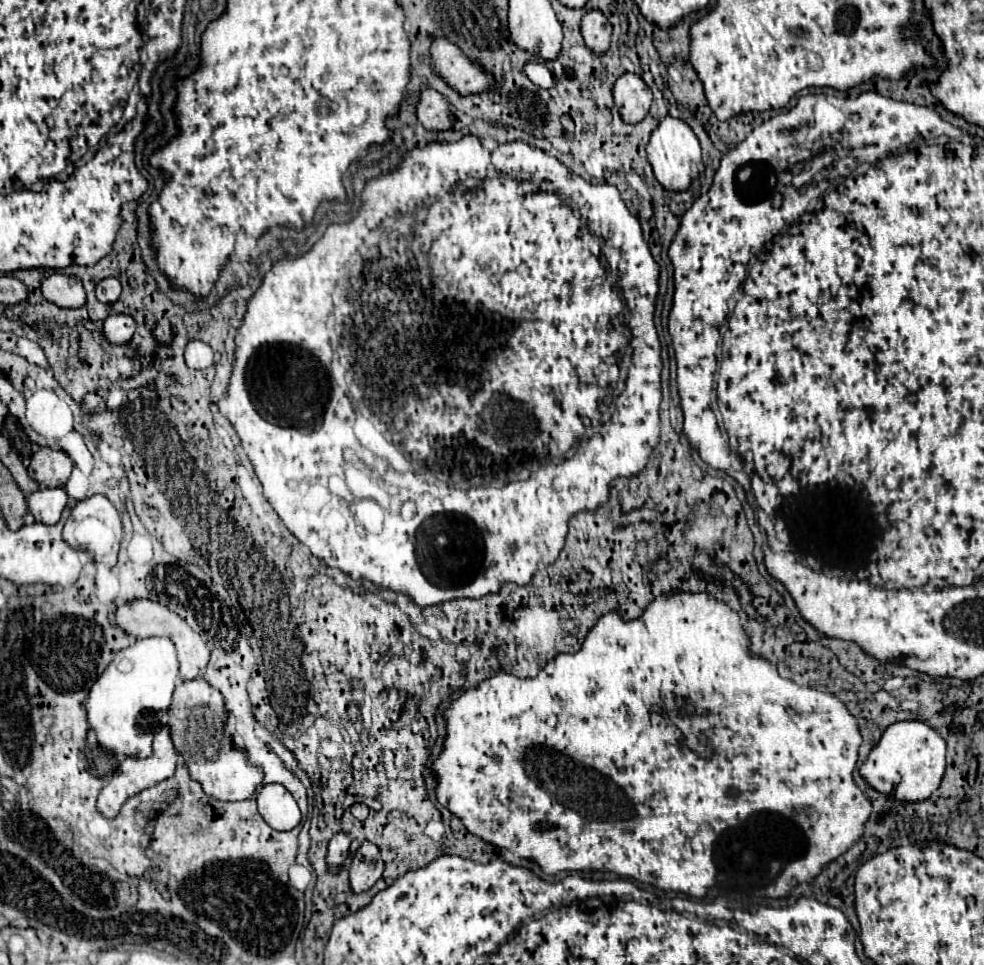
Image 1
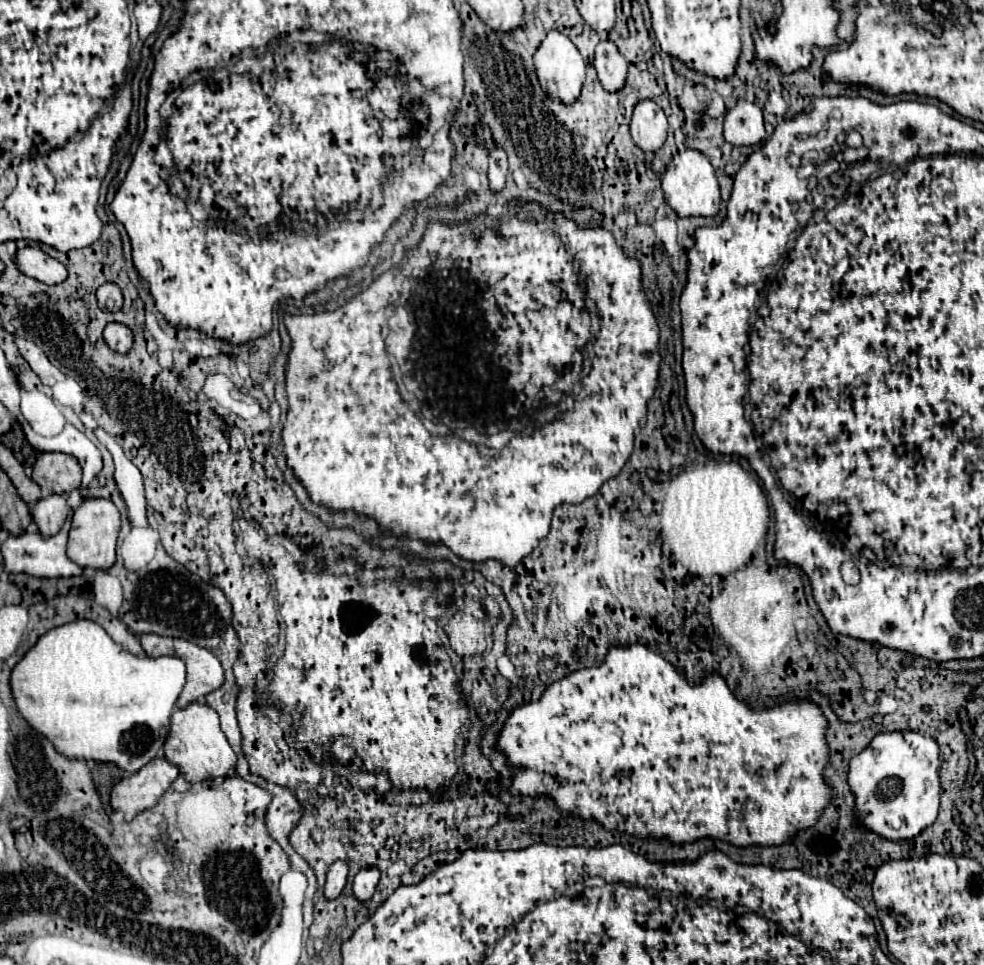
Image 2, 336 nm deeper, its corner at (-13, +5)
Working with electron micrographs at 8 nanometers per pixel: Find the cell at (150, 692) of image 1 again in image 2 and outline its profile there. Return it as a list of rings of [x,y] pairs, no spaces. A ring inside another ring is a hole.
[[[78,620],[78,622],[68,622],[68,624],[62,624],[62,626],[56,626],[54,630],[48,630],[42,638],[38,638],[38,642],[24,654],[24,658],[12,668],[12,674],[10,674],[10,690],[12,690],[12,696],[14,696],[14,702],[16,702],[16,708],[18,712],[26,718],[26,722],[30,724],[32,730],[40,732],[42,736],[46,736],[52,746],[56,748],[56,752],[60,752],[62,756],[70,758],[70,760],[96,760],[96,762],[112,762],[116,764],[118,768],[126,770],[126,772],[136,772],[140,770],[142,766],[146,766],[150,760],[158,758],[162,754],[162,746],[164,746],[164,740],[168,736],[168,726],[170,726],[170,716],[172,716],[172,710],[178,709],[174,704],[180,696],[180,692],[184,688],[186,682],[186,667],[184,662],[180,658],[174,658],[174,656],[160,656],[160,658],[148,658],[148,656],[134,656],[130,652],[126,652],[120,644],[116,644],[108,634],[106,630],[102,630],[98,624],[90,622],[90,620]]]

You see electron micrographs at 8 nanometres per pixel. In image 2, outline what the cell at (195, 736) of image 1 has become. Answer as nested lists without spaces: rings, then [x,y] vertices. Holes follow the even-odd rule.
[[[192,702],[182,710],[174,710],[170,732],[164,744],[164,756],[168,762],[178,766],[180,774],[184,774],[188,782],[226,776],[236,766],[236,754],[220,730],[218,714],[210,706],[198,702]]]

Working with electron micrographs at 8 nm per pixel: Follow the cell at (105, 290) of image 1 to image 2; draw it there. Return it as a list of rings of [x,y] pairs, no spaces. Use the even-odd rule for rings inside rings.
[[[102,284],[96,292],[96,298],[98,298],[100,310],[118,312],[122,308],[122,292],[116,284]]]

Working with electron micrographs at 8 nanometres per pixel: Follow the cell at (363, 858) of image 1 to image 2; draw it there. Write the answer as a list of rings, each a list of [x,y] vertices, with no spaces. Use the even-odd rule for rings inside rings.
[[[362,868],[356,878],[354,878],[354,896],[360,900],[360,902],[366,902],[372,898],[374,890],[376,890],[376,884],[378,884],[378,878],[380,878],[380,872],[378,868]]]

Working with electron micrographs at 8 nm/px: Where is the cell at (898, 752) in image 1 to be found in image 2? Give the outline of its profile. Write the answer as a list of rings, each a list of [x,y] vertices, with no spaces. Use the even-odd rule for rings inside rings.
[[[884,732],[850,760],[848,782],[854,790],[854,814],[864,830],[890,842],[916,838],[938,816],[940,798],[938,744],[920,732]]]

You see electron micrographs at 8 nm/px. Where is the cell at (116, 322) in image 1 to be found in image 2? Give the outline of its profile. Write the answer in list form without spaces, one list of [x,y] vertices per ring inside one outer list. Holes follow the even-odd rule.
[[[112,322],[104,328],[104,342],[118,354],[126,354],[132,348],[132,338],[132,332],[124,324]]]

